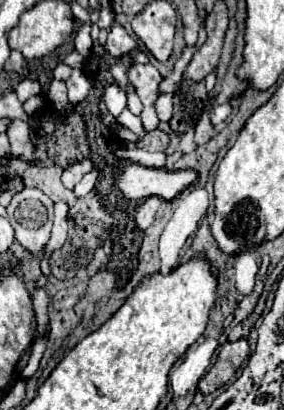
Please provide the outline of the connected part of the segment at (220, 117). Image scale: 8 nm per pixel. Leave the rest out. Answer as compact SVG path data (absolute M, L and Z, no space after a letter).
M227 101L227 103L219 105L219 107L215 107L213 113L211 113L211 123L213 123L213 125L225 123L227 117L231 115L231 111L233 111L233 101Z

